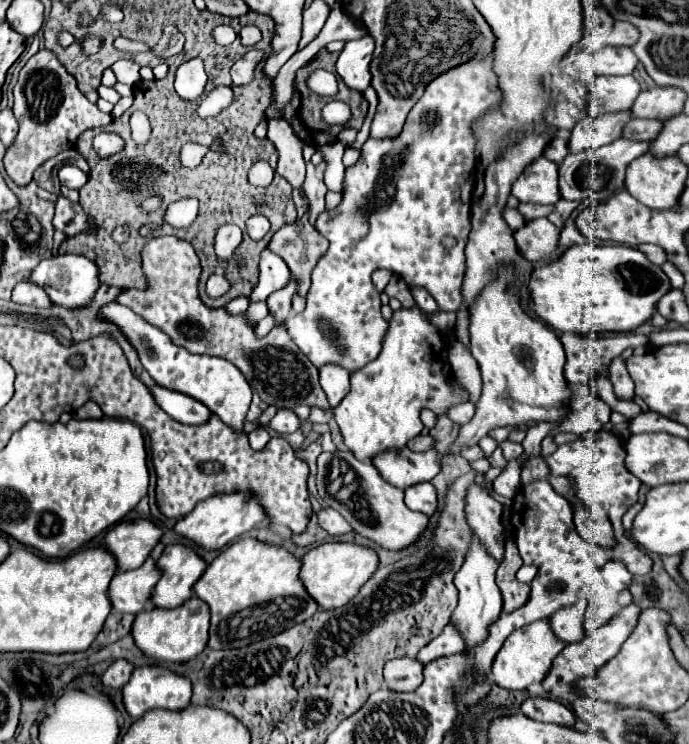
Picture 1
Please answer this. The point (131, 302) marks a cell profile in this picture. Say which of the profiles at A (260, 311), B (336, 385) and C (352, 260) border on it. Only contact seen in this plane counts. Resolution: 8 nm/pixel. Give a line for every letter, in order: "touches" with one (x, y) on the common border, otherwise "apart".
A: touches (248, 320)
B: touches (323, 389)
C: touches (299, 347)

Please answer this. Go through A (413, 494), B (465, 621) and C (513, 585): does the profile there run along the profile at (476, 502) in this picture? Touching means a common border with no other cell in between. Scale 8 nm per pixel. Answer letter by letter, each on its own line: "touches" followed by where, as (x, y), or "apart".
A: apart
B: touches (486, 546)
C: touches (503, 554)

